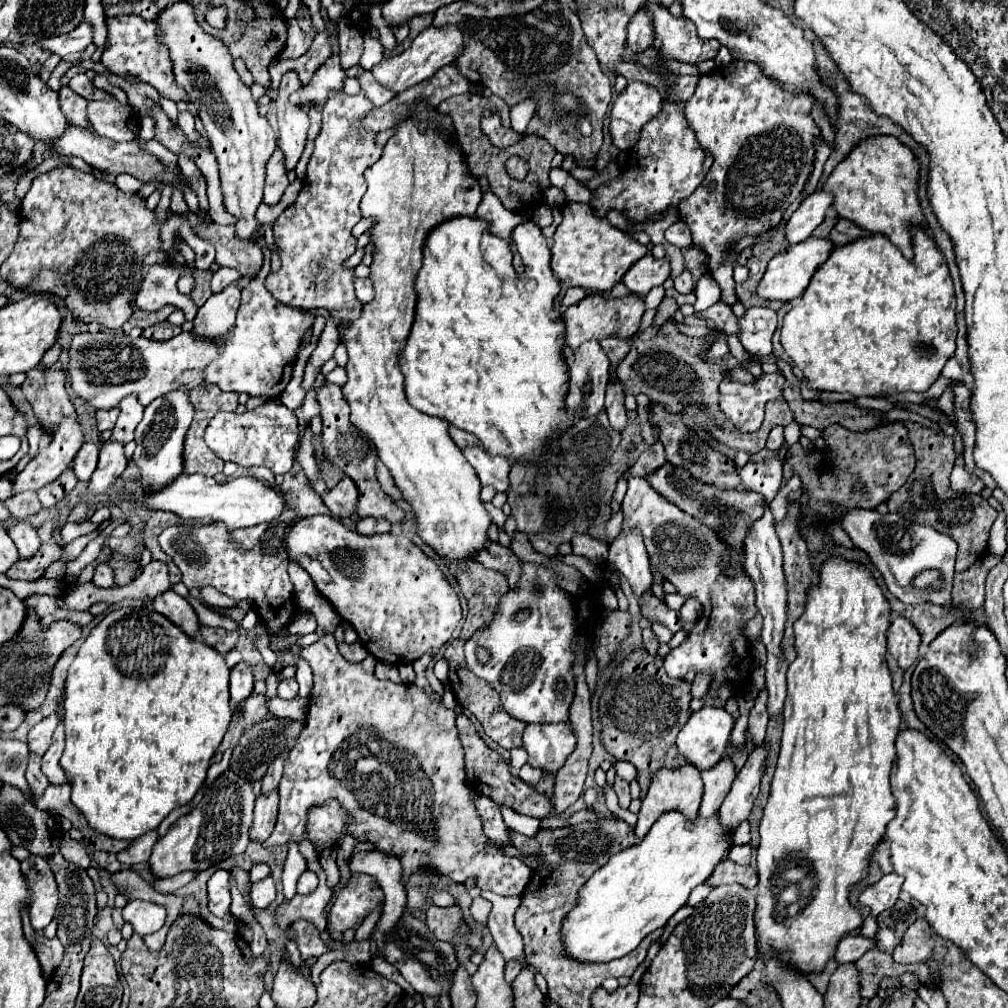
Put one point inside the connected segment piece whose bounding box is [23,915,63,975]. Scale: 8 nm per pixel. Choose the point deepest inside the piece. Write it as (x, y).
(49, 951)

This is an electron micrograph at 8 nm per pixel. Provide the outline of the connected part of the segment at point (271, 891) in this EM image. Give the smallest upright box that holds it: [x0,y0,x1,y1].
[249,877,277,909]

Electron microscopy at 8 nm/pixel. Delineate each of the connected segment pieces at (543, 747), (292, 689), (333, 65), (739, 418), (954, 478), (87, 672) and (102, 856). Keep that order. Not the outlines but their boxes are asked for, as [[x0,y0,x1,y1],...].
[[523,721,577,799],[277,679,299,699],[291,53,347,107],[719,373,785,433],[951,455,985,493],[59,609,233,841],[93,851,121,873]]

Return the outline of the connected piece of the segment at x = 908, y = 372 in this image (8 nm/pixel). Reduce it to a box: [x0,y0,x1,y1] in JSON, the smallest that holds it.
[781,229,957,397]

